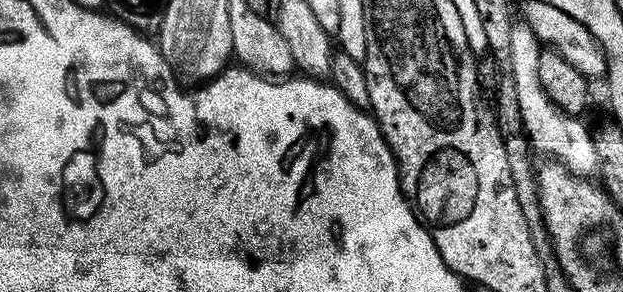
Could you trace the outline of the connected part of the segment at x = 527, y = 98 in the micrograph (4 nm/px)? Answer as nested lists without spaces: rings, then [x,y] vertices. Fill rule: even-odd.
[[[516,21],[512,24],[512,32],[510,33],[510,69],[514,77],[514,89],[518,92],[518,109],[520,110],[520,121],[523,132],[527,140],[537,147],[540,151],[545,151],[545,156],[551,157],[555,162],[560,163],[566,170],[574,175],[581,177],[592,177],[597,174],[600,162],[598,161],[598,153],[594,153],[594,143],[592,141],[592,133],[589,124],[584,124],[583,118],[567,115],[562,109],[558,109],[558,105],[554,105],[554,101],[550,101],[550,97],[546,97],[546,89],[542,89],[542,81],[538,77],[538,57],[542,50],[542,44],[536,38],[535,33],[528,27],[527,22]]]

